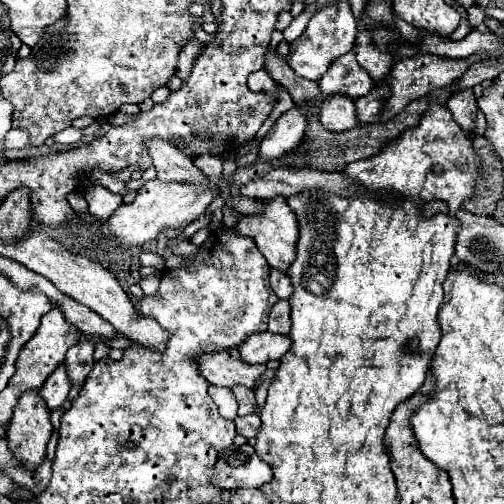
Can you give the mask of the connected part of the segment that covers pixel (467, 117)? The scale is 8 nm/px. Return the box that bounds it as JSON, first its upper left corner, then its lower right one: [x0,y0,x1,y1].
[448,88,476,132]

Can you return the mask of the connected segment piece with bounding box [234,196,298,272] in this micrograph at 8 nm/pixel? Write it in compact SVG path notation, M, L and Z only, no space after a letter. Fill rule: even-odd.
M270 198L264 200L264 210L256 216L244 216L240 218L240 222L234 226L236 234L240 236L250 236L258 250L266 256L270 268L276 268L280 272L288 272L288 266L294 262L296 256L296 240L298 240L298 224L296 224L296 216L290 210L290 206L286 204L286 198Z

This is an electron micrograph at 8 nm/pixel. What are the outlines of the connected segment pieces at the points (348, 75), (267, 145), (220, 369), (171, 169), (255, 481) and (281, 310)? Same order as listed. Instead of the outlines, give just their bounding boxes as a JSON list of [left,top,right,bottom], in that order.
[[320,52,374,98],[258,106,308,160],[198,348,266,388],[144,138,208,186],[212,444,272,490],[268,300,290,336]]

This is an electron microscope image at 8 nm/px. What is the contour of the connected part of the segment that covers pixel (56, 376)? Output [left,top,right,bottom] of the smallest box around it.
[40,364,72,412]

